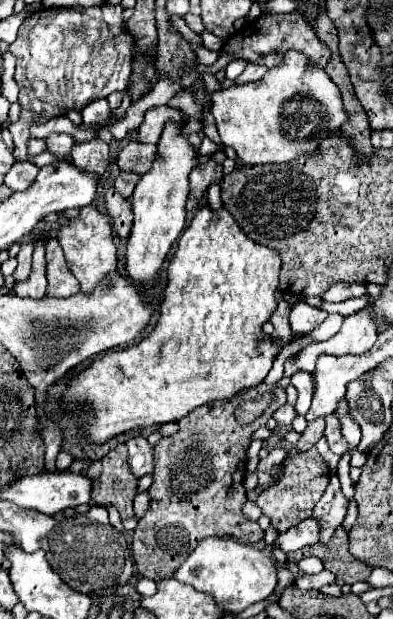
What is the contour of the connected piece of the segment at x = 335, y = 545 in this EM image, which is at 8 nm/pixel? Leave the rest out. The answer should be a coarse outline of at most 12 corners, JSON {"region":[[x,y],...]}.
{"region":[[338,526],[330,542],[286,554],[290,562],[315,556],[346,584],[368,580],[372,568],[348,552]]}

